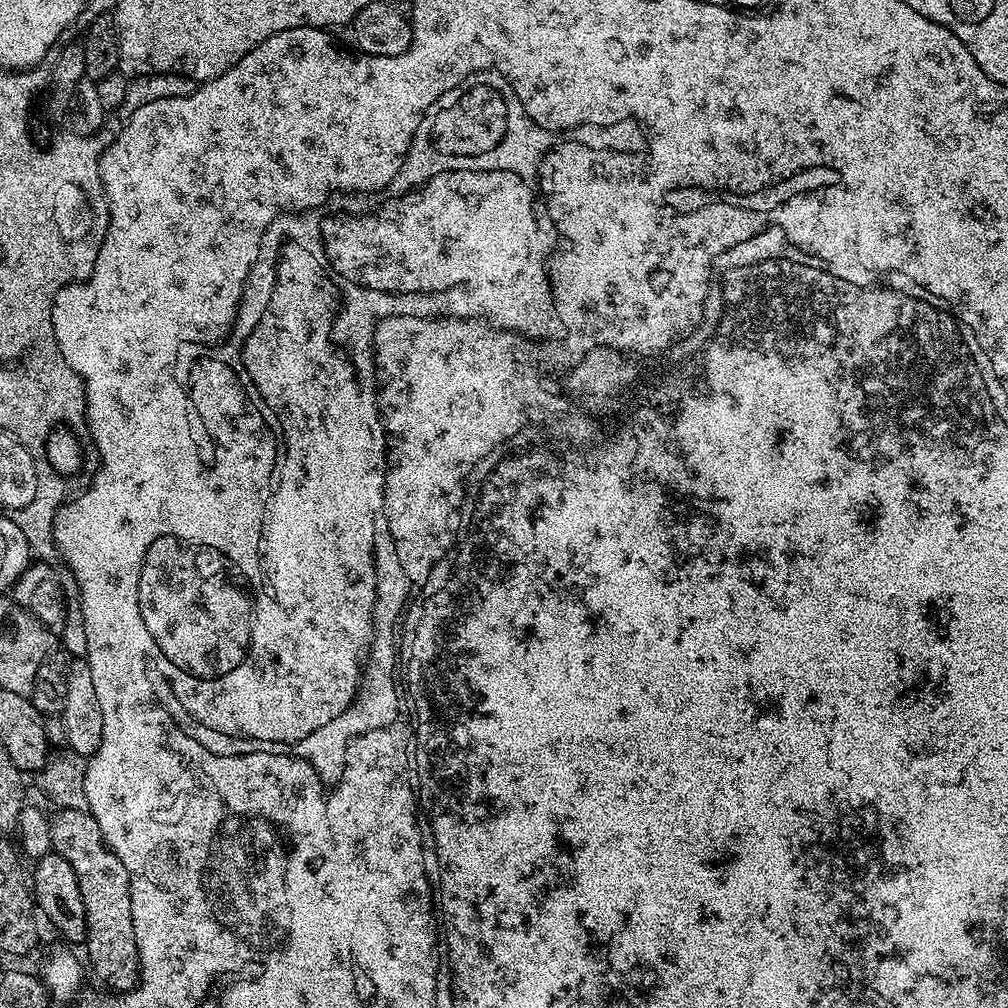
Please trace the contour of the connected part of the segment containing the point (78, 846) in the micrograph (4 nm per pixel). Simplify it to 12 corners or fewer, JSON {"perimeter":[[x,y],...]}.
{"perimeter":[[91,812],[51,817],[70,862],[92,972],[116,994],[140,983],[130,878]]}

